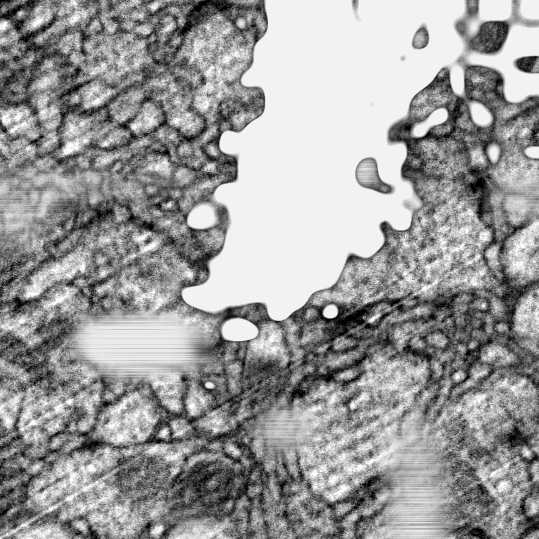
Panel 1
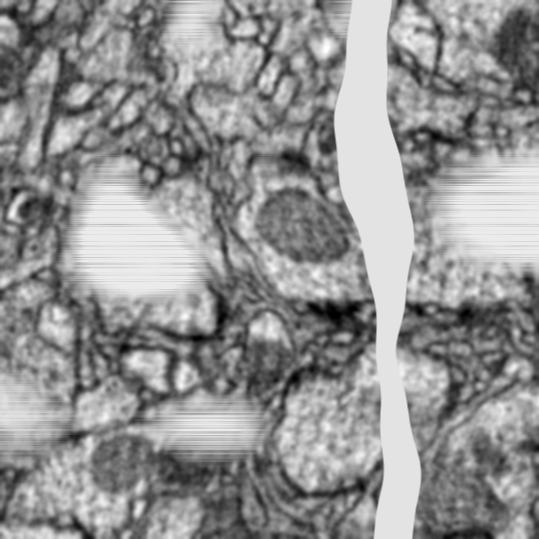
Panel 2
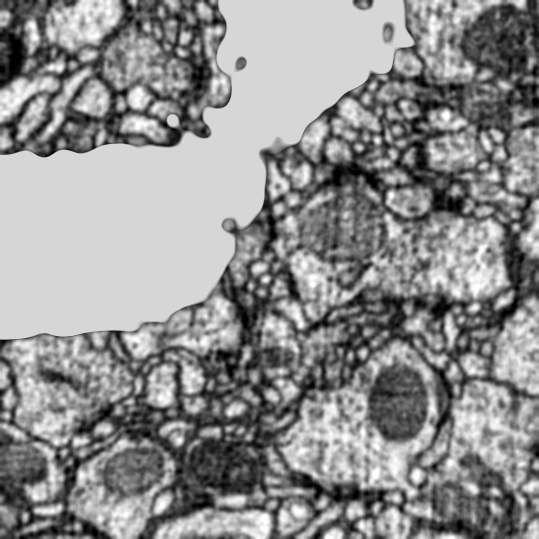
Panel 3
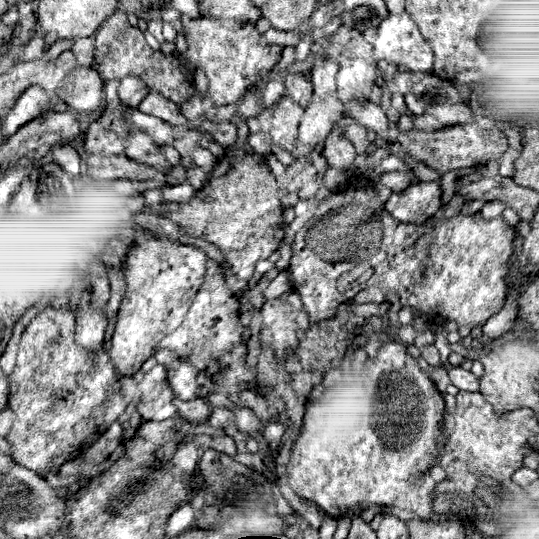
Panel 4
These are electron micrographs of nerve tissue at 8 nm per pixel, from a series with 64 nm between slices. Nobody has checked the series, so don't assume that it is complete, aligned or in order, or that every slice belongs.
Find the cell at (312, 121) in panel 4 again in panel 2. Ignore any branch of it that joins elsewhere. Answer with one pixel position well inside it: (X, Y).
(241, 157)

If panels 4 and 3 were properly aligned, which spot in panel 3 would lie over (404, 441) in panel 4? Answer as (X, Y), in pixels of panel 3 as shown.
(406, 433)

